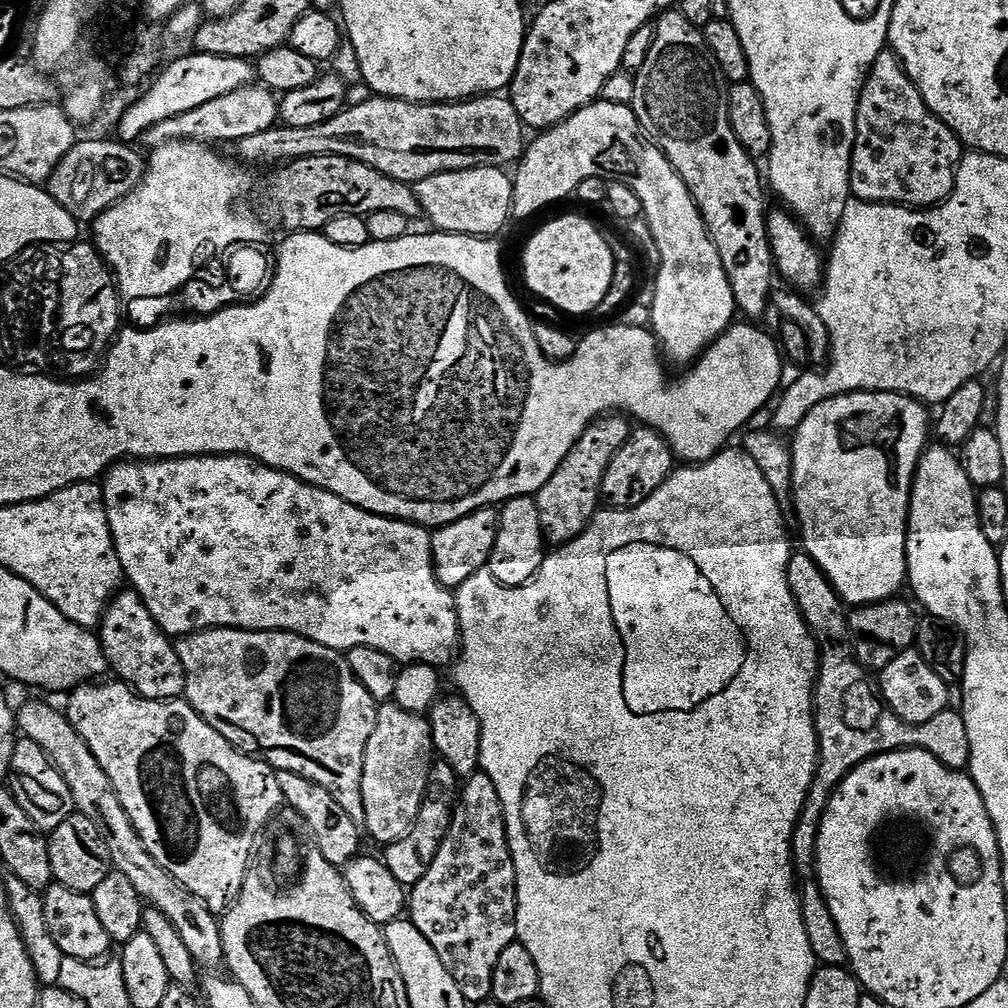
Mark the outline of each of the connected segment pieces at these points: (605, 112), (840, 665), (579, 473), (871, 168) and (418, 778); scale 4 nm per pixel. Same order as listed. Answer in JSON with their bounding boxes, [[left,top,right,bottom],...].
[[512,99,736,364],[788,558,970,882],[534,414,633,545],[852,50,962,210],[362,702,434,846]]

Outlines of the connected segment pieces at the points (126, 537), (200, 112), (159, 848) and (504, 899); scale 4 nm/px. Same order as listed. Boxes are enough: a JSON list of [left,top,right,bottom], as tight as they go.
[[102,456,460,670],[142,82,280,150],[66,682,285,914],[406,770,517,1004]]

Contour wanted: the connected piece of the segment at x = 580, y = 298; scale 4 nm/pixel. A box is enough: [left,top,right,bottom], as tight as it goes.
[524,216,616,316]

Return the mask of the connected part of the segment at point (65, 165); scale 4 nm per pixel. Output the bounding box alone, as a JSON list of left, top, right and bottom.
[46,140,145,222]

